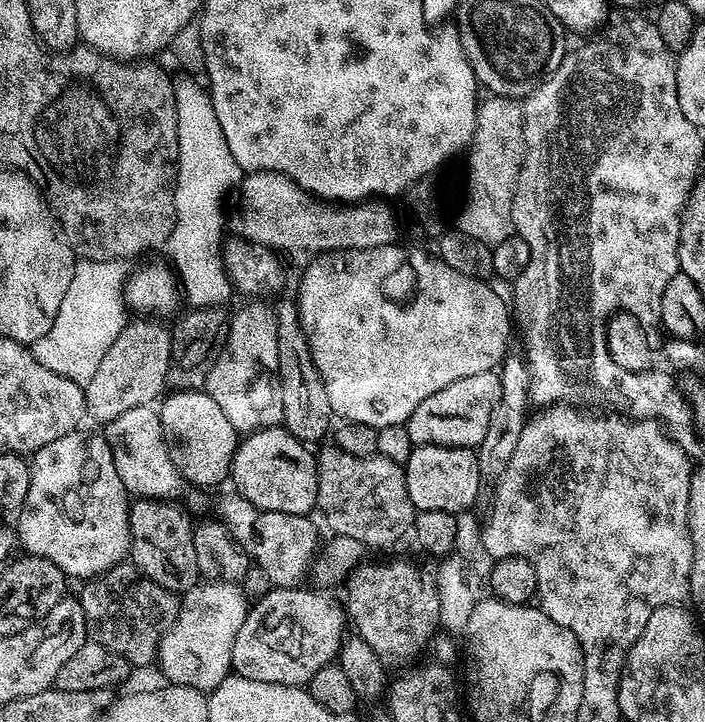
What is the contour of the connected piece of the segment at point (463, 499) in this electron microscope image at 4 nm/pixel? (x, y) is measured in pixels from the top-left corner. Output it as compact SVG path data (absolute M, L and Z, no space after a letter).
M422 444L413 447L407 463L403 465L406 490L410 490L413 509L442 510L461 514L480 498L480 475L478 458L471 448L447 448L437 444Z

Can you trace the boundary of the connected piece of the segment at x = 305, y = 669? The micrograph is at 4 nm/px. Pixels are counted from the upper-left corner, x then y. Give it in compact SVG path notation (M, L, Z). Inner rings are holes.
M293 586L290 588L273 587L260 601L253 603L248 617L242 622L242 630L234 638L232 666L235 675L250 678L254 682L274 682L282 686L299 688L307 686L310 678L322 670L322 666L333 663L339 657L340 645L346 639L346 608L343 603L331 600L331 595L311 587Z

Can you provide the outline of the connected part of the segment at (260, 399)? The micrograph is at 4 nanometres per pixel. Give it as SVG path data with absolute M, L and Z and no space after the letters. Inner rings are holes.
M244 302L244 305L237 310L226 324L226 335L222 341L222 347L216 354L216 361L210 366L210 374L206 378L203 391L208 393L210 398L214 398L214 402L218 402L218 407L222 410L222 414L226 414L226 418L230 422L230 426L234 426L234 430L238 434L247 434L250 432L258 432L261 428L275 428L283 425L284 415L282 414L282 394L280 393L280 378L277 376L278 370L278 322L276 321L276 309L264 302Z

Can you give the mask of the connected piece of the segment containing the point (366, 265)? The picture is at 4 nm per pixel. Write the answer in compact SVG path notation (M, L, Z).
M403 243L387 244L366 250L350 250L349 252L329 252L315 257L316 260L304 272L300 280L300 293L294 296L296 313L300 316L300 329L308 339L308 350L312 362L322 382L326 386L326 398L330 398L333 413L341 421L349 424L365 424L374 429L382 429L391 424L407 425L410 414L430 394L438 394L442 386L450 386L450 382L458 382L462 378L470 378L470 374L482 374L499 369L503 365L508 352L508 339L514 336L514 320L510 315L509 305L483 279L467 277L440 260L431 252L423 252L420 248L403 248Z

